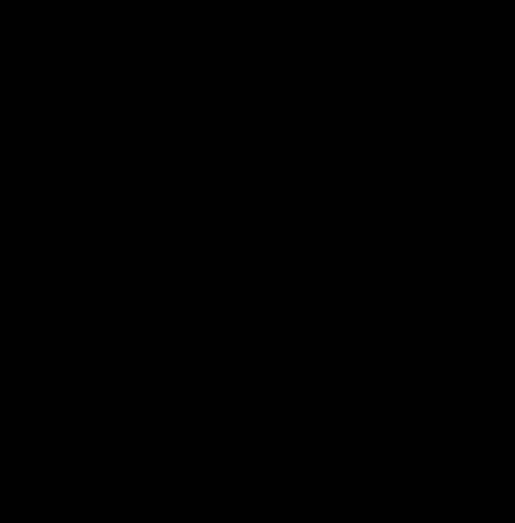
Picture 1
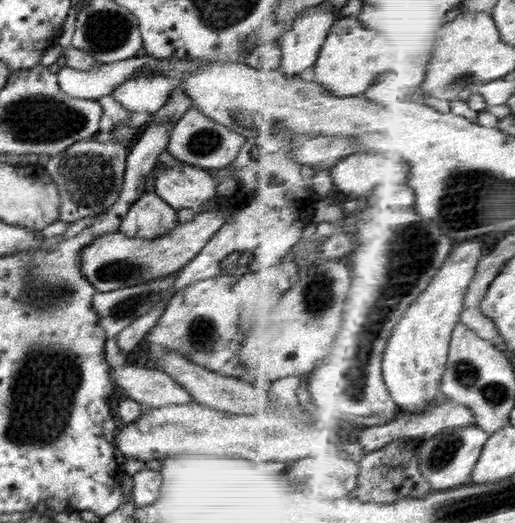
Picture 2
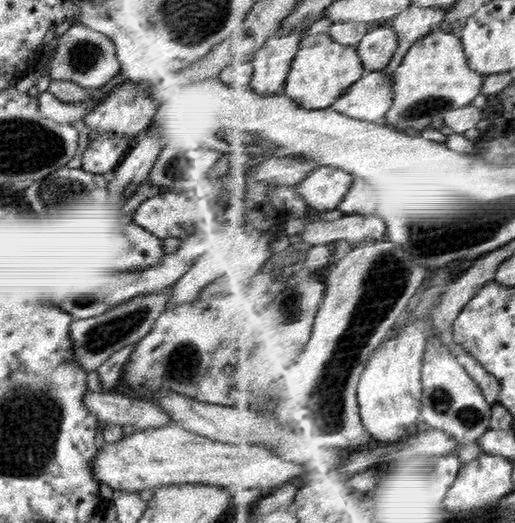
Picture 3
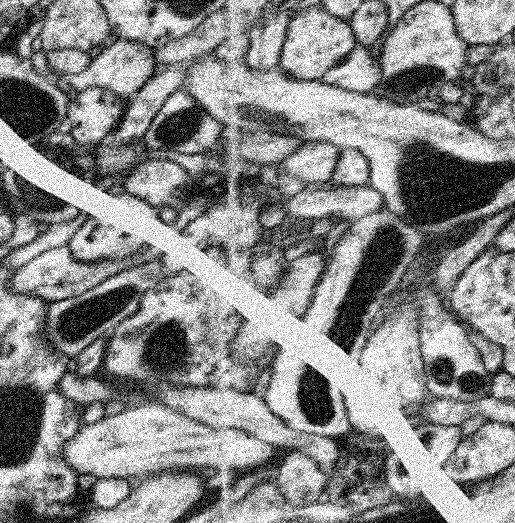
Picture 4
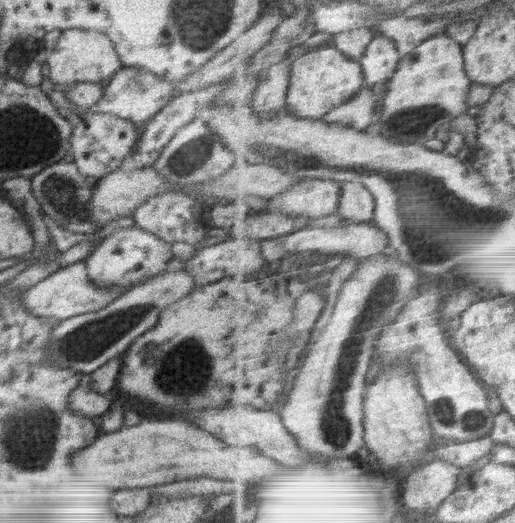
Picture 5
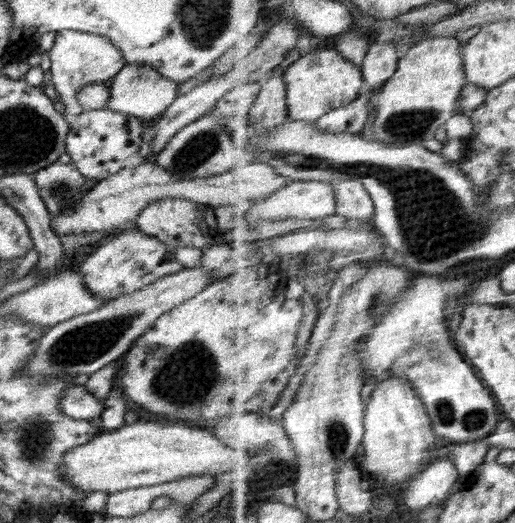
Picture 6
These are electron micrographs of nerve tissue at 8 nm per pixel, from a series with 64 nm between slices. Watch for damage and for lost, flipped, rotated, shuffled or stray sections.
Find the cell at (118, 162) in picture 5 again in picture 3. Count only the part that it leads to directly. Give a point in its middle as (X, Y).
(105, 149)

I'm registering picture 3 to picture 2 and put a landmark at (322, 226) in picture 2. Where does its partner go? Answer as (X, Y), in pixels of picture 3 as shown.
(296, 239)

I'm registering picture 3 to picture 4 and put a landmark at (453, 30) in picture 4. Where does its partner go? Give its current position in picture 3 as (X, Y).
(462, 61)

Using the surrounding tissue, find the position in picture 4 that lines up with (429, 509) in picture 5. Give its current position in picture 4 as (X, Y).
(413, 491)

